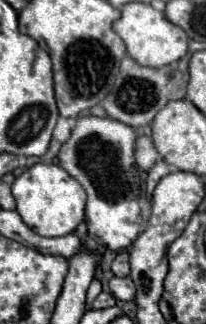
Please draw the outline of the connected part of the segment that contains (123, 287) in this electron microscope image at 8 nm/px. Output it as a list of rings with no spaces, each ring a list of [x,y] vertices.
[[[115,276],[115,278],[111,278],[109,288],[117,300],[123,300],[123,302],[135,300],[135,284],[131,282],[131,278],[117,278]]]

